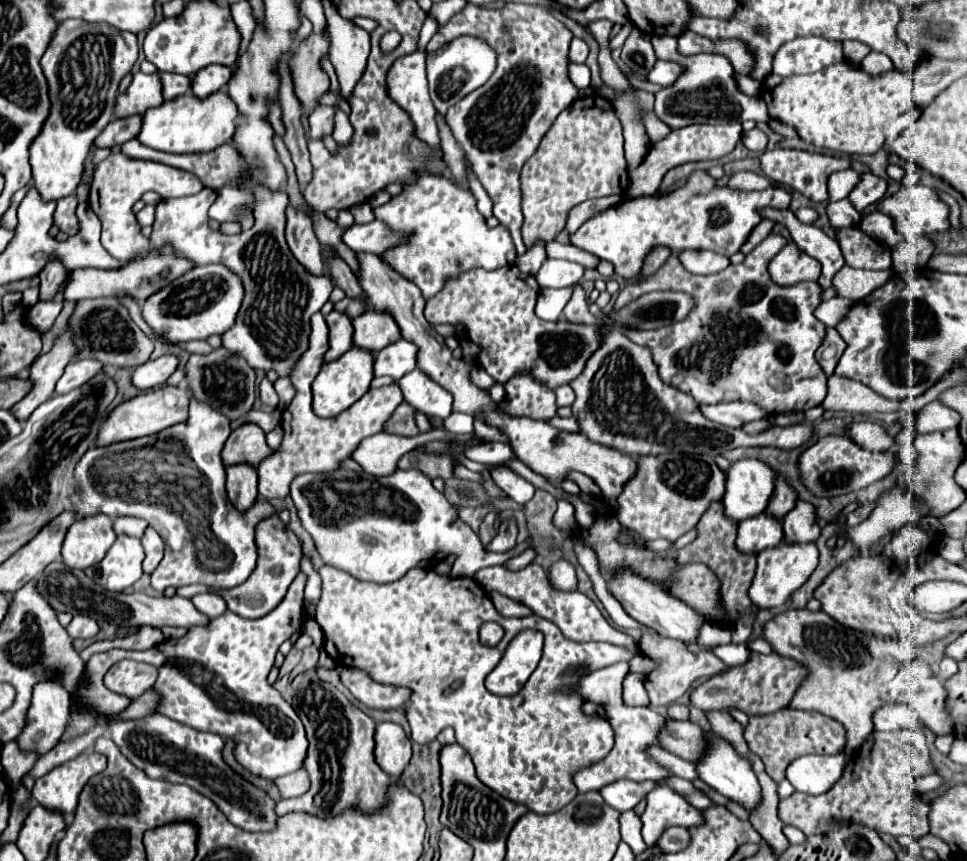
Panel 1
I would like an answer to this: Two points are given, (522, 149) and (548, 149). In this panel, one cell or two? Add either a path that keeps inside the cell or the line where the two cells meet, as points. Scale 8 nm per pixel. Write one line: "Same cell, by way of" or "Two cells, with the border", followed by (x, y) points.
Two cells, with the border (522, 204), (520, 183), (522, 167), (537, 151), (541, 140), (545, 137), (547, 130), (553, 125), (557, 116), (574, 101)

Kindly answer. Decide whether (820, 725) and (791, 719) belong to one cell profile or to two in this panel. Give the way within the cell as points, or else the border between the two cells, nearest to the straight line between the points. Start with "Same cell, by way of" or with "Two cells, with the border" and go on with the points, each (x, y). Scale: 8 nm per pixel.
Same cell, by way of (805, 719)

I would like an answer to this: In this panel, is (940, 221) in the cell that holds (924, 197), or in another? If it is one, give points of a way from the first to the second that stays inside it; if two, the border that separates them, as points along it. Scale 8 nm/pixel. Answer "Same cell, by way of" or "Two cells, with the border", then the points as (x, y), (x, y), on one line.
Same cell, by way of (934, 218)

